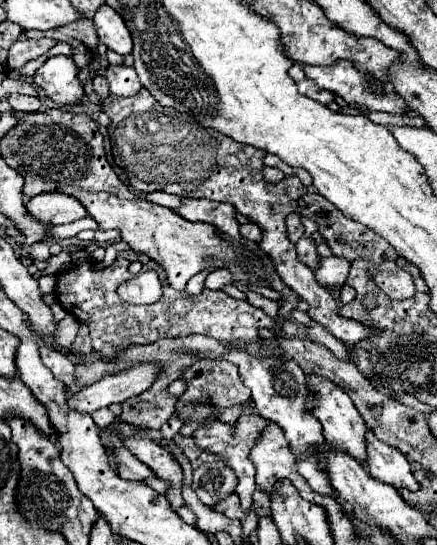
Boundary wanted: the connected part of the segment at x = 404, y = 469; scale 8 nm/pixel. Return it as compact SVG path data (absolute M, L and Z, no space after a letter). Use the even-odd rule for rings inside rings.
M369 429L367 435L367 471L385 483L395 485L397 489L405 487L405 489L419 489L419 483L415 481L415 477L411 475L411 465L407 461L407 457L403 453L399 453L399 449L379 441L375 437L375 433Z

